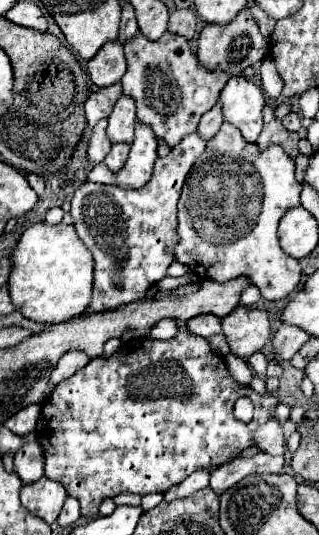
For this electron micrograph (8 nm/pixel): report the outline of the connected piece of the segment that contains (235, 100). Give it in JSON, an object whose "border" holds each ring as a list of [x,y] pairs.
{"border":[[[234,75],[220,91],[220,107],[226,123],[238,127],[246,141],[254,143],[262,129],[262,107],[266,103],[264,91],[244,75]]]}

